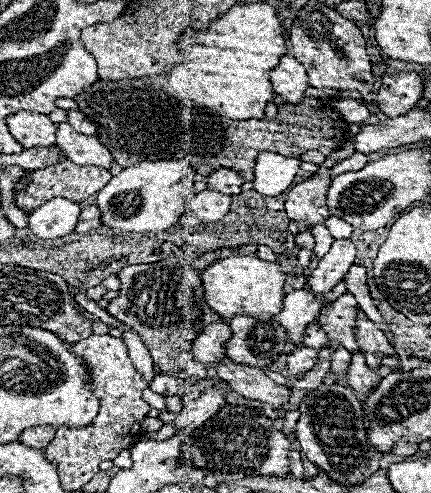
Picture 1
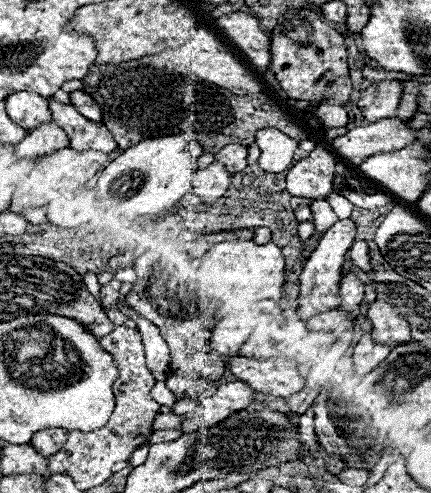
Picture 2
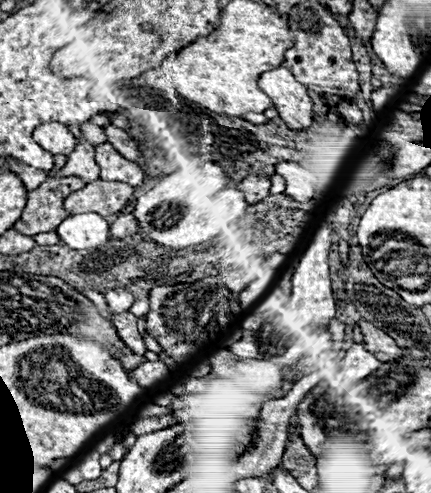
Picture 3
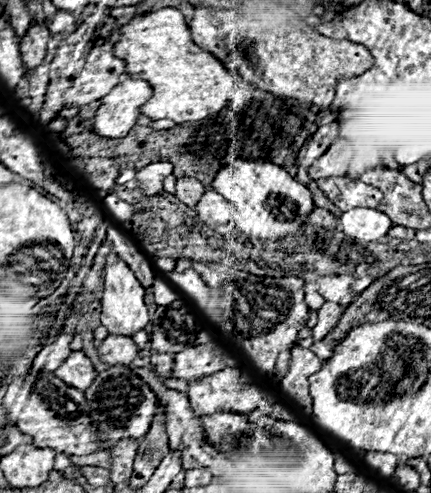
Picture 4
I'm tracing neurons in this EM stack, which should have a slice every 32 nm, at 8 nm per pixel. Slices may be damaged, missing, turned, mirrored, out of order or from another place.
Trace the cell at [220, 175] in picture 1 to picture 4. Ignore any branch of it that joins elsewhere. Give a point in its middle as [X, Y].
[188, 190]

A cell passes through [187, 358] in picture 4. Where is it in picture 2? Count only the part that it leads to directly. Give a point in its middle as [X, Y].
[273, 377]

